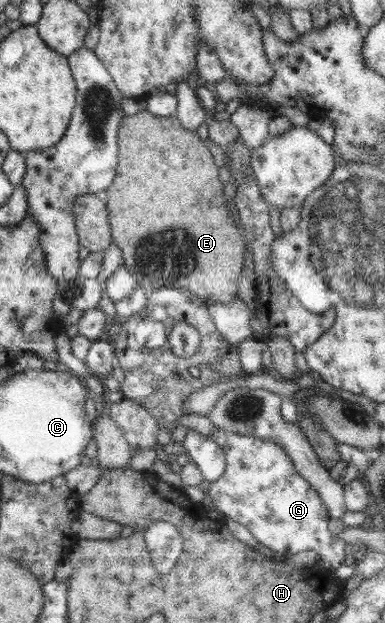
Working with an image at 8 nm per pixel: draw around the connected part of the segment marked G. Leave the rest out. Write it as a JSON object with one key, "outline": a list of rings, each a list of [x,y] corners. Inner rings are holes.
{"outline":[[[215,429],[212,436],[214,442],[223,450],[226,459],[226,468],[223,475],[209,484],[207,493],[212,499],[215,509],[222,518],[233,519],[249,529],[251,535],[265,547],[283,554],[299,553],[299,551],[315,551],[320,554],[321,561],[318,568],[333,573],[346,559],[349,546],[331,532],[327,526],[330,517],[327,508],[323,505],[319,494],[310,486],[310,483],[296,470],[289,456],[283,448],[268,439],[242,436]]]}

